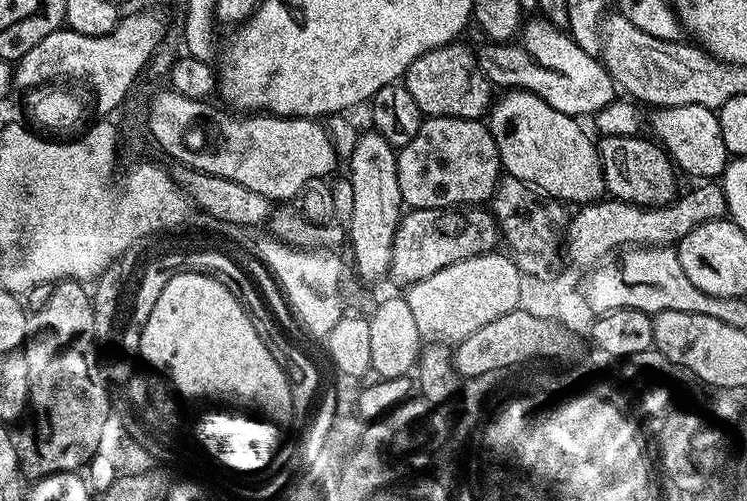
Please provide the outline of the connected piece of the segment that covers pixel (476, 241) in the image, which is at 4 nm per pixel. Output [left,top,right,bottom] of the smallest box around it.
[388,204,501,286]

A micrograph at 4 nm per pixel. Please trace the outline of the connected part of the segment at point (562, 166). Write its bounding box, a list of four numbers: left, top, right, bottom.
[486,90,606,206]

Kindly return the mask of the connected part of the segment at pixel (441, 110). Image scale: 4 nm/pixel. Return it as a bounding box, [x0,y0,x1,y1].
[402,42,494,120]

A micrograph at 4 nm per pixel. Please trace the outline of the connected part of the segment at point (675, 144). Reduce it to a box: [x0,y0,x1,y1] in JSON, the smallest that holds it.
[650,105,730,180]

